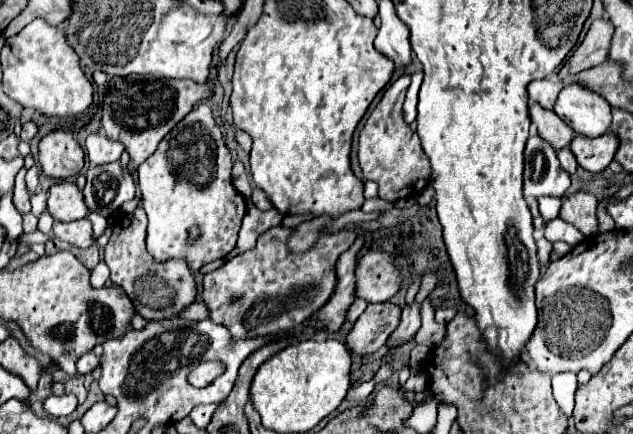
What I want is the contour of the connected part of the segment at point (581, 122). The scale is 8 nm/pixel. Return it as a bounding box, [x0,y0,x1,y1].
[554,84,612,138]

